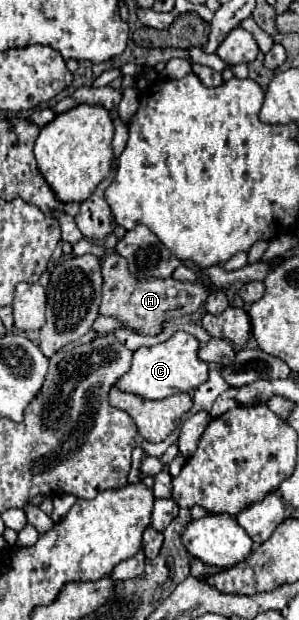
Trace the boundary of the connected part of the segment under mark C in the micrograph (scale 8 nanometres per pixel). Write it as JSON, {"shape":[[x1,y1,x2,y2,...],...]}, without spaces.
{"shape":[[176,331,164,343,154,347,140,347,132,355,132,365,126,375,122,375,116,383,120,391,140,395,142,399,164,399,180,391,192,391,208,377,208,365,198,359,198,339,190,333]]}

